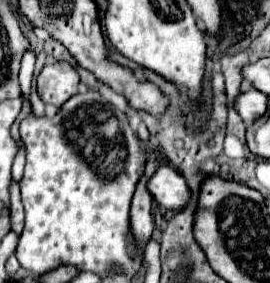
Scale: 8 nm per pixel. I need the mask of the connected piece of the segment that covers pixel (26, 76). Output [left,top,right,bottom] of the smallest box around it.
[20,50,36,101]

